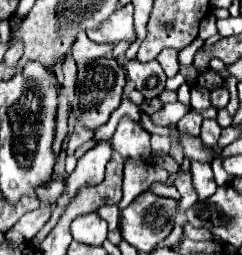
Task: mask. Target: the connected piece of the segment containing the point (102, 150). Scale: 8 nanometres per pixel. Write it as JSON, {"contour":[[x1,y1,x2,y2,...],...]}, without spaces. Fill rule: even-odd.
{"contour":[[108,141,96,145,88,153,84,153,78,159,78,165,74,173,66,179,66,197,72,199,82,187,94,187,104,179,106,163,112,157,112,149,108,147]]}

